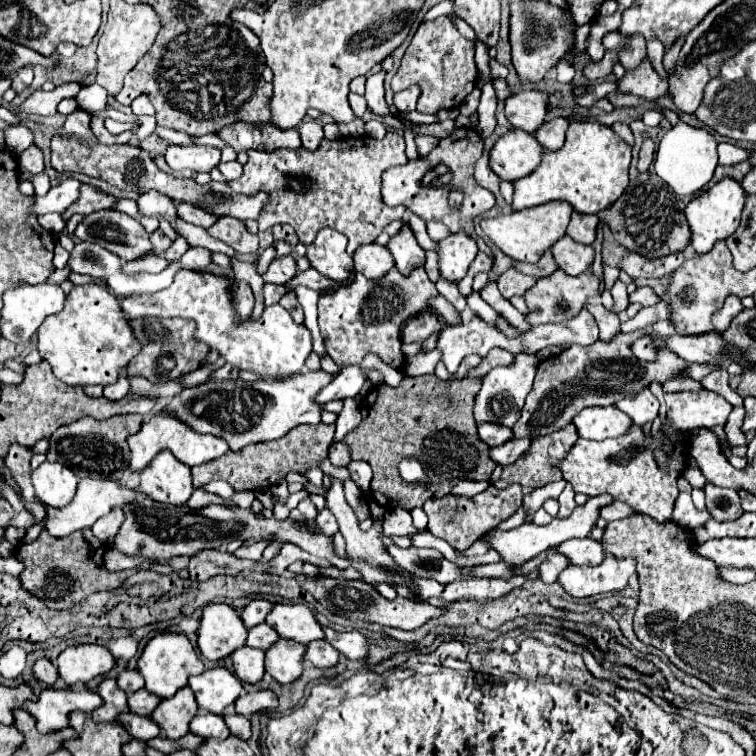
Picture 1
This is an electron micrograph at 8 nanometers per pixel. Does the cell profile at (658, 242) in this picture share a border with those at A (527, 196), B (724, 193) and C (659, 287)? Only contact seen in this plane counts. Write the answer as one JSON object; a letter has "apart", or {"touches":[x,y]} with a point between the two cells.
{"A":{"touches":[615,200]},"B":{"touches":[687,221]},"C":"apart"}

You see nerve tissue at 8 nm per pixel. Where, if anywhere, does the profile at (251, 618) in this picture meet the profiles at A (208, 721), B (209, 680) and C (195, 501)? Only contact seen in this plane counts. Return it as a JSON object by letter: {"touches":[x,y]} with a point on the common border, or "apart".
{"A":"apart","B":"apart","C":"apart"}

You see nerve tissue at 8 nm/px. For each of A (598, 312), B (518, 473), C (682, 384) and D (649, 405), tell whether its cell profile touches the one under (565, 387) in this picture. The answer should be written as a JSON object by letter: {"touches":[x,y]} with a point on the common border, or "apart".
{"A":{"touches":[608,340]},"B":{"touches":[552,431]},"C":{"touches":[672,378]},"D":{"touches":[631,396]}}

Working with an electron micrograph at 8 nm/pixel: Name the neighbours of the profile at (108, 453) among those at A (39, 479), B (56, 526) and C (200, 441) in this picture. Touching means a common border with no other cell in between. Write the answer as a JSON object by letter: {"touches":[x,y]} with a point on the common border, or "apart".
{"A":{"touches":[65,465]},"B":{"touches":[98,479]},"C":{"touches":[128,445]}}

